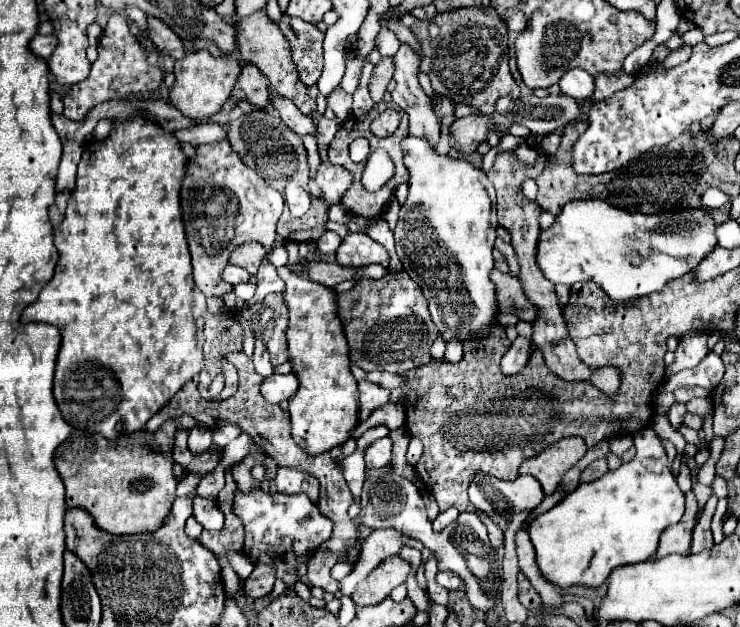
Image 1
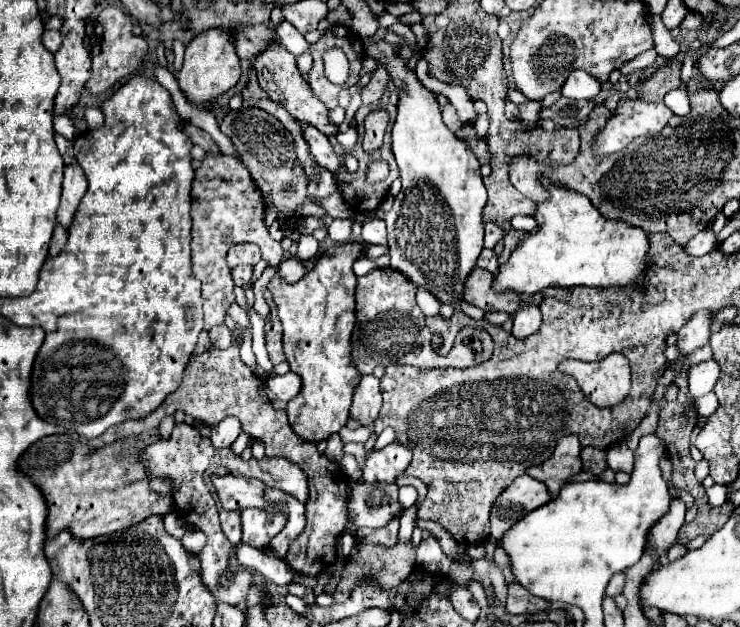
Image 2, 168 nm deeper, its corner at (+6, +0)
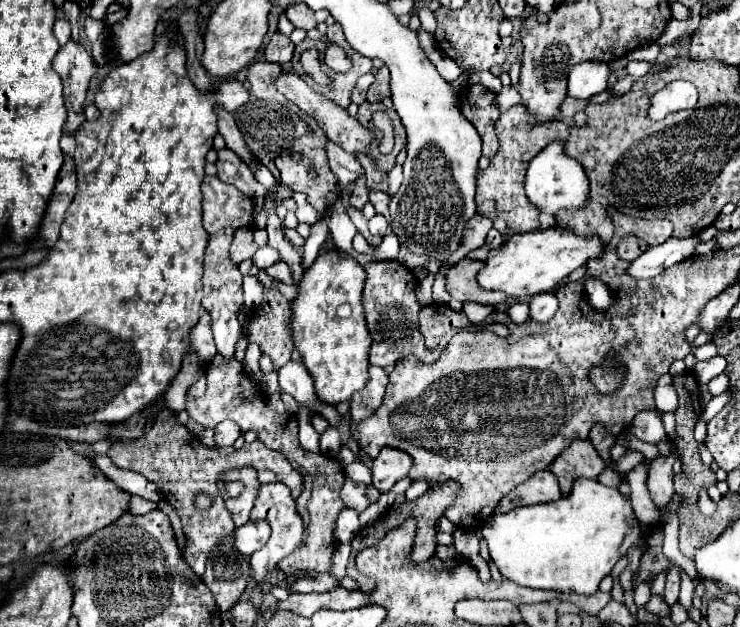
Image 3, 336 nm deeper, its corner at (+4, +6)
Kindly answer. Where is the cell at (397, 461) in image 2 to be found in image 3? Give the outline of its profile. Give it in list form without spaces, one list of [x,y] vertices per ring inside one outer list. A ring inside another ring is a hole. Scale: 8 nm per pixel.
[[[383,448],[373,460],[373,486],[379,492],[389,492],[393,484],[407,476],[413,466],[413,458],[397,448]]]

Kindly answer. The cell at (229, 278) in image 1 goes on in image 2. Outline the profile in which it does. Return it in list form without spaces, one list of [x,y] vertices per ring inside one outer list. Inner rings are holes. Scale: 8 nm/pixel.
[[[237,266],[231,270],[231,274],[235,280],[235,286],[245,286],[245,284],[249,284],[249,280],[253,276],[253,266]]]

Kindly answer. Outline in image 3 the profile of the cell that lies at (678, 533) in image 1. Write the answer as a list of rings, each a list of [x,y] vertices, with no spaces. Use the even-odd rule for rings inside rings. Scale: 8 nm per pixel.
[[[673,454],[671,456],[661,456],[661,458],[649,462],[651,470],[649,470],[647,486],[649,486],[651,500],[657,506],[657,510],[663,510],[675,494],[675,488],[673,488],[673,462],[675,462]]]

